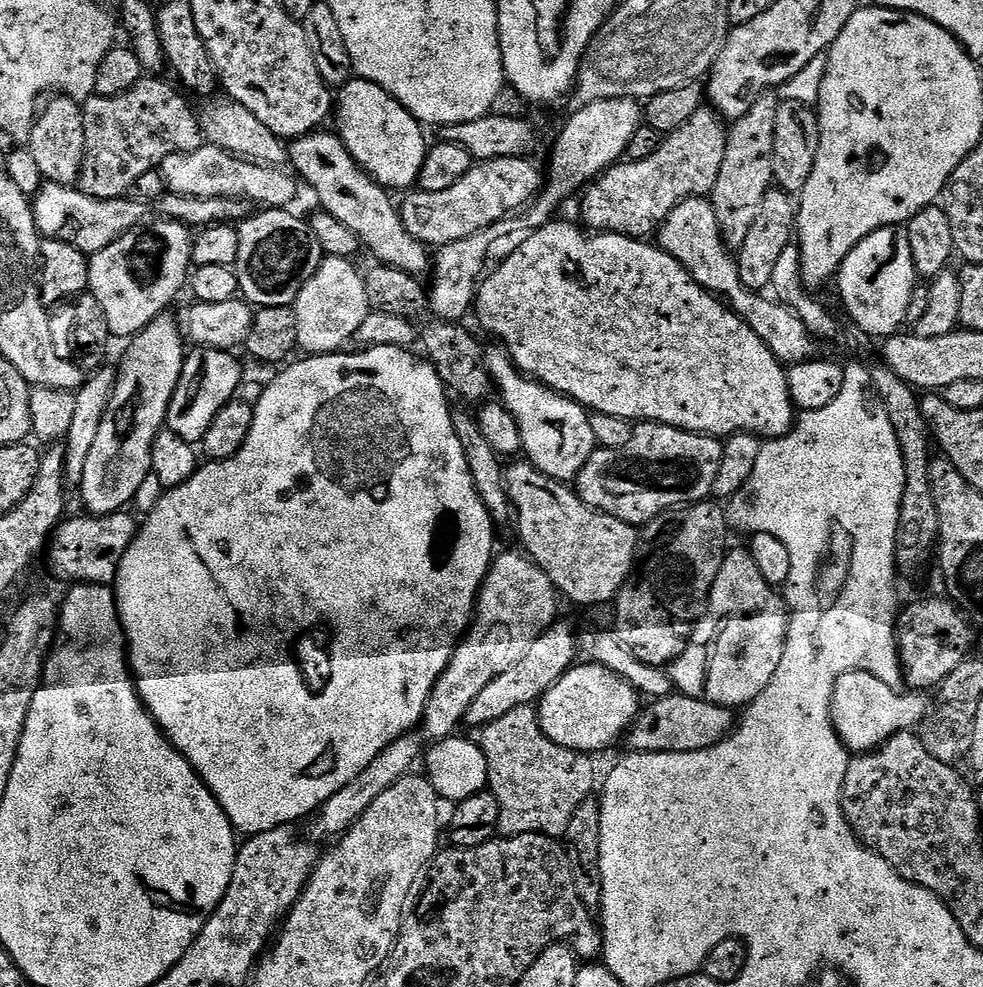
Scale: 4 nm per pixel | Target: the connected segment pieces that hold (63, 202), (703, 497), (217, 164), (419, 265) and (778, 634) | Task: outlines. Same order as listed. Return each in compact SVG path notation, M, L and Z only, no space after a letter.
M45 183L34 196L36 231L45 240L61 240L79 252L95 254L106 250L122 234L137 227L145 219L144 208L132 198L99 200L72 186Z
M644 422L633 431L626 446L618 446L618 450L597 447L586 466L576 475L574 491L580 495L582 502L586 502L586 506L594 510L610 514L633 526L651 525L666 512L707 501L713 495L723 450L724 444L717 437L706 436L702 432L688 432L685 428L675 428L669 424Z
M205 146L186 154L170 154L160 163L159 175L164 175L167 191L174 196L193 196L194 198L222 198L223 200L242 200L253 205L264 204L265 209L293 207L296 200L298 180L291 171L284 168L267 168L244 160L232 153Z
M324 131L309 132L307 136L291 141L290 164L295 175L316 191L320 199L319 207L323 211L334 214L338 222L350 226L350 230L358 234L361 245L369 248L380 259L377 261L381 265L409 272L415 277L419 277L420 272L427 273L430 268L429 249L408 233L397 205L394 200L392 204L388 197L391 195L361 168L335 131Z
M735 548L725 555L708 610L684 653L670 665L670 675L677 693L740 710L770 686L782 662L790 609L783 595L762 578L751 551Z

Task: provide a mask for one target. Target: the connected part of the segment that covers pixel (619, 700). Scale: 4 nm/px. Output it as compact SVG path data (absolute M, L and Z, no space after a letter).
M597 662L577 663L538 701L540 725L558 746L571 752L597 754L625 739L642 711L642 696L630 682Z

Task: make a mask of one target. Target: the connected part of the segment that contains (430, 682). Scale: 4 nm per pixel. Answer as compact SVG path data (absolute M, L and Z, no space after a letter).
M377 346L355 351L345 351L343 354L312 354L304 358L308 360L300 360L297 364L289 363L280 370L285 372L278 373L269 382L268 389L261 394L260 401L255 401L250 434L242 450L238 450L238 454L228 460L201 463L196 473L182 486L167 489L163 493L164 497L157 502L156 509L149 514L148 521L145 524L143 521L142 527L136 533L136 540L126 550L120 568L116 572L114 581L116 609L120 615L120 625L124 628L128 662L136 681L136 692L148 708L149 714L156 719L156 724L164 731L164 735L186 757L190 766L194 766L196 773L203 778L204 785L215 794L216 801L228 815L228 821L232 823L233 828L245 837L295 825L295 820L300 820L303 816L311 817L330 797L338 794L342 786L354 782L354 778L358 778L358 774L362 774L362 770L366 770L366 766L370 766L370 762L378 758L381 748L390 746L390 742L394 742L399 736L405 736L419 725L424 718L424 708L438 678L452 661L456 648L468 631L476 611L476 597L480 594L480 585L487 578L494 559L494 551L492 552L492 547L496 544L496 532L492 529L494 521L478 494L474 478L470 474L470 466L466 462L466 454L462 450L462 442L458 442L454 434L453 409L448 408L450 396L436 372L436 365L424 358L419 360L408 348Z

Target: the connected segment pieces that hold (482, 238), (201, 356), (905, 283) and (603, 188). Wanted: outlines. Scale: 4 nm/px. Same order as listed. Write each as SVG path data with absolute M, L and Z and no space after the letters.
M504 222L491 224L484 232L448 244L435 253L434 271L431 273L432 288L430 284L430 308L433 313L436 311L435 315L439 319L460 322L463 321L463 316L470 312L476 303L476 293L485 275L484 267L488 264L488 255L503 258L514 247L512 232L508 226Z
M202 348L187 353L184 373L180 375L180 385L176 388L179 402L173 402L168 411L167 431L178 434L187 444L196 446L203 441L210 426L227 404L237 399L244 372L231 351L222 348Z
M900 226L879 228L862 238L840 264L839 280L840 300L855 327L873 338L897 335L904 324L910 298L918 288L907 231Z
M705 106L678 130L667 133L663 137L658 150L650 154L650 158L617 162L603 173L595 182L587 185L584 196L584 220L592 232L613 232L623 236L648 238L659 229L664 219L682 202L695 196L707 197L711 193L714 182L718 182L718 172L722 170L722 160L726 158L728 128L719 112Z

